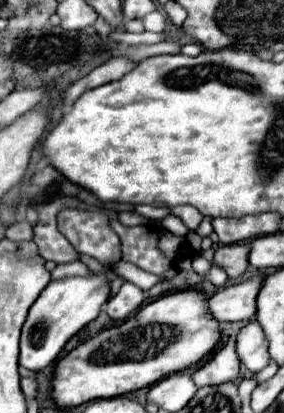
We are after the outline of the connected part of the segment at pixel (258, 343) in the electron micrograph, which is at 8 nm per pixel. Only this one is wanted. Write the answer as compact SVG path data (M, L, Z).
M250 319L238 333L238 341L236 341L236 351L240 361L252 371L258 373L262 371L268 361L268 341L266 335L262 333L262 327L258 325L256 319Z

